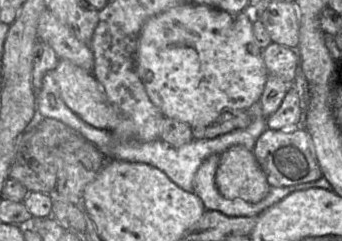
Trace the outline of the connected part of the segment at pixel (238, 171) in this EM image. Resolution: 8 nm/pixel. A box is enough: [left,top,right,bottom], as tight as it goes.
[215,145,271,203]

